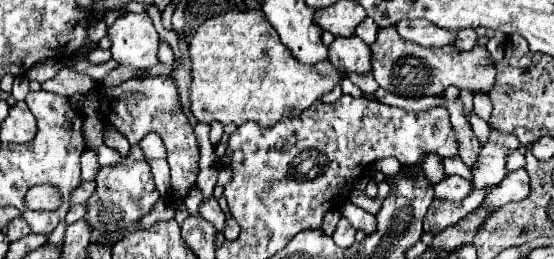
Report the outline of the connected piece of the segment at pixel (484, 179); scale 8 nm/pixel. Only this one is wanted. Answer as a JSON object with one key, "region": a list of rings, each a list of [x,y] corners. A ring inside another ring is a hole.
{"region":[[[490,131],[490,141],[486,147],[482,147],[478,161],[472,167],[472,173],[474,173],[472,187],[476,191],[480,191],[486,185],[500,183],[504,179],[504,175],[508,173],[504,157],[508,151],[516,149],[518,145],[520,145],[520,141],[514,135],[500,135],[496,131]]]}

